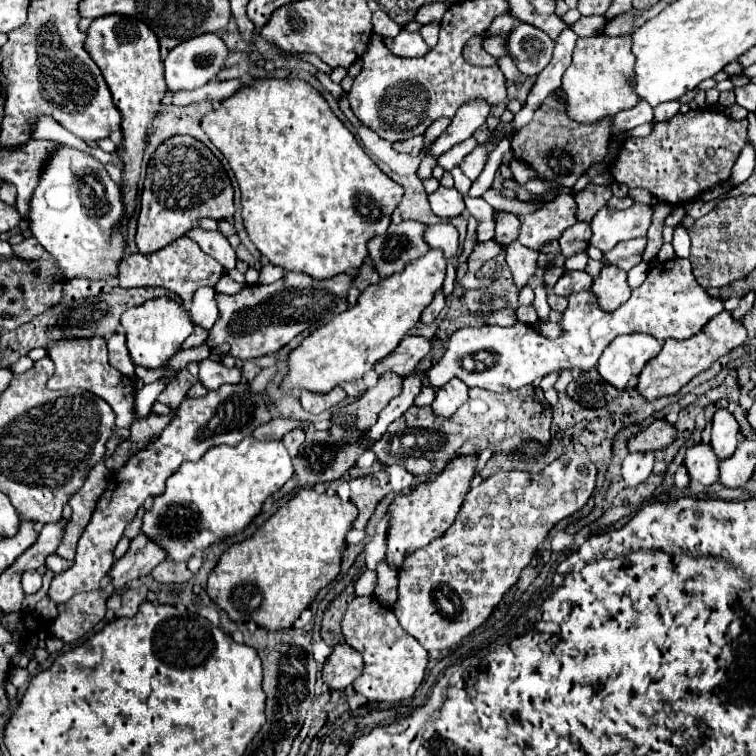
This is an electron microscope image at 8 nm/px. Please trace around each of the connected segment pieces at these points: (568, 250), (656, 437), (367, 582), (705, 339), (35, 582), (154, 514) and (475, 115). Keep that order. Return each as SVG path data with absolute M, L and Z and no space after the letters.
M577 222L573 224L571 228L567 228L563 232L563 236L559 238L559 244L561 244L561 252L565 258L569 256L575 256L579 252L585 252L587 246L589 246L589 240L591 240L591 228L587 222Z
M655 420L647 430L629 440L629 452L655 452L667 448L677 438L677 428L667 420Z
M365 570L355 584L357 596L373 596L375 588L377 588L377 574L371 570Z
M721 312L719 316L711 318L711 322L705 324L705 328L687 340L667 340L663 350L647 362L647 366L643 368L643 372L639 374L639 384L637 390L645 400L657 400L663 396L673 396L677 394L691 378L695 378L697 374L709 370L721 356L727 356L731 350L735 350L737 346L741 346L747 338L747 332L743 328L741 322L733 320L729 312Z
M37 570L25 572L21 584L23 584L25 594L35 594L35 592L39 592L39 588L41 588L41 574L39 574Z
M245 438L237 446L213 446L197 462L183 462L167 480L167 488L145 512L141 534L167 552L167 560L189 562L197 552L243 534L265 500L293 476L291 458L283 442Z
M471 100L465 106L461 106L455 118L451 120L451 124L447 126L447 130L423 152L423 156L439 158L447 150L451 150L455 144L473 136L473 132L485 124L489 110L491 106L485 100Z

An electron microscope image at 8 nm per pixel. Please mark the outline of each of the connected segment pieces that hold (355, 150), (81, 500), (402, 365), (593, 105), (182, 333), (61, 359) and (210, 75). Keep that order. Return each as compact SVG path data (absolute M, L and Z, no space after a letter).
M257 80L205 114L201 128L229 160L241 188L241 218L251 242L271 264L327 280L363 266L367 242L387 232L403 188L361 148L357 138L331 112L325 98L303 80Z
M115 436L109 439L105 458L91 470L91 474L87 476L87 480L85 480L85 484L79 488L79 492L71 496L71 500L69 500L69 506L73 508L71 524L67 526L67 532L65 532L65 536L63 536L63 540L61 540L59 548L57 548L57 554L59 554L61 558L69 558L69 560L75 558L77 540L79 540L79 536L83 534L83 528L89 524L91 512L95 510L95 504L97 504L99 496L103 494L103 488L107 486L105 460L113 454L121 442L123 442L123 439Z
M405 336L399 342L399 348L395 348L395 352L391 352L391 356L379 360L379 364L375 364L377 374L383 372L395 372L399 376L409 376L417 364L429 354L431 350L431 340L423 338L423 336Z
M589 36L579 38L573 62L563 74L561 90L567 92L567 114L583 124L597 122L605 116L615 116L625 108L633 108L639 102L635 88L631 88L631 68L635 66L635 56L631 56L631 36Z
M155 298L141 306L125 310L121 316L121 324L127 332L127 348L131 360L137 366L145 366L145 368L163 366L179 350L183 340L193 332L193 322L189 312L171 298Z
M79 338L79 340L61 340L53 342L47 346L49 358L55 362L55 374L49 378L47 388L51 390L61 390L61 388L81 388L89 390L95 396L103 398L113 412L117 414L117 428L131 428L133 422L137 422L135 414L135 382L115 368L109 366L107 362L107 342L103 338Z
M209 32L191 40L185 40L183 44L175 46L167 60L165 60L165 82L167 88L171 92L179 92L179 90L195 90L211 80L217 78L217 74L225 68L225 60L229 58L229 48L227 44L221 40L221 36Z

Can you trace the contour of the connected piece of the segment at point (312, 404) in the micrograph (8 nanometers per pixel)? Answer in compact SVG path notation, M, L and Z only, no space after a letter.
M335 386L333 392L329 394L311 394L311 392L303 392L301 394L301 406L311 412L311 414L321 414L325 410L331 410L333 406L341 404L347 398L347 394L343 392L341 386Z

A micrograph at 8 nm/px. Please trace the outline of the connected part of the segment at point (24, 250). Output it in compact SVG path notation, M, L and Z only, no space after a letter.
M25 238L21 244L13 246L13 256L19 256L23 260L37 260L45 254L45 248L35 238Z

